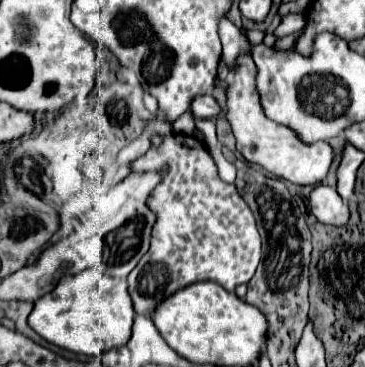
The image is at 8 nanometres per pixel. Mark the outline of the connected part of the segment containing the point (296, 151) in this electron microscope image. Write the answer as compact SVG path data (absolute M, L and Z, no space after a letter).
M241 53L235 59L235 67L227 85L227 109L225 119L231 125L231 131L237 141L237 151L245 157L245 161L261 165L265 171L283 177L295 185L317 185L325 179L331 161L333 149L327 141L317 141L313 145L301 143L289 127L283 127L265 117L259 107L259 95L255 89L255 65L249 53Z

